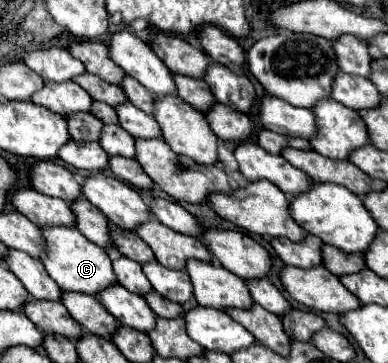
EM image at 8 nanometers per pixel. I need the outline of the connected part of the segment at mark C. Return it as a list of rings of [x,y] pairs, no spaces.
[[[52,227],[52,229],[42,229],[42,235],[46,239],[46,251],[40,261],[44,263],[48,275],[60,285],[62,291],[98,295],[104,289],[114,287],[118,283],[106,249],[96,247],[92,241],[88,241],[84,235],[80,235],[80,231],[68,229],[68,227],[64,227],[64,229]]]

